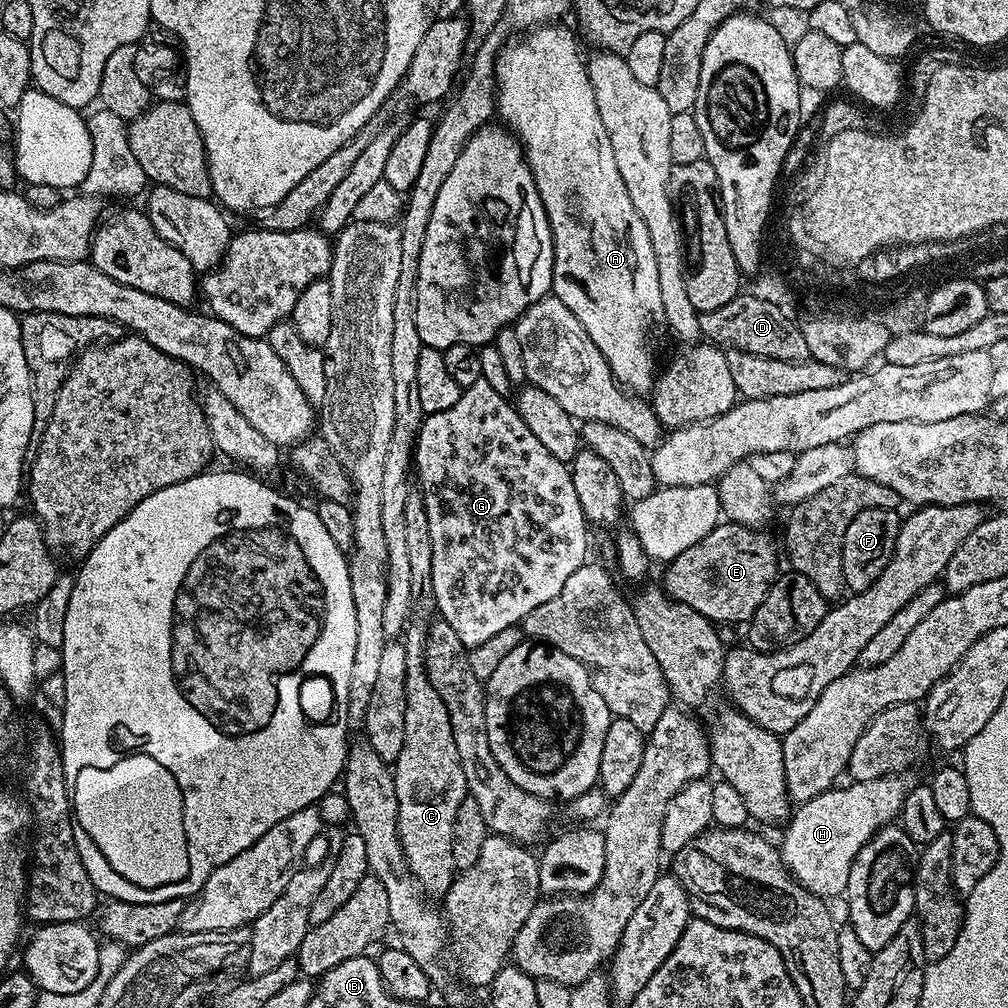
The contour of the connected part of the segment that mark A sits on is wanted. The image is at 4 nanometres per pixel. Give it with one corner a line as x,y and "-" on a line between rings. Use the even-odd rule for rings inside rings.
541,26
523,33
524,40
516,40
513,44
505,43
501,47
496,58
496,74
494,77
494,91
496,93
496,109
503,123
513,133
520,132
552,132
548,136
548,192
543,197
544,213
548,216
548,224
552,230
552,245
554,246
554,270
552,271
552,292
559,294
560,300
568,306
568,309
582,322
586,334
590,334
590,340
606,358
610,366
613,378
620,386
623,386
632,394
651,393
652,385
656,383
658,364
656,368
656,344
652,339
661,331
665,331
664,311
662,310
662,293
658,286
658,262
654,260
654,246
650,244
650,234
646,230
646,222
638,216
638,210
634,210
634,202
630,202
630,194
626,194
626,182
622,182
622,174
618,174
618,162
614,162
614,149
609,146
610,134
603,132
602,114
598,114
598,102
594,94
594,86
590,86
588,77
588,65
585,57
580,57
580,48
576,45
576,36
568,28
556,28
560,26
-
524,92
532,92
536,101
532,104
532,116
524,116
-
596,150
602,151
604,156
596,156

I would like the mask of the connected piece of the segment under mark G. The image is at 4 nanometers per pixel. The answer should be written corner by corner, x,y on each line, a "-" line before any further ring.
480,379
474,382
474,386
461,391
458,402
450,406
450,410
441,412
430,412
425,415
421,422
420,432
417,434
414,447
414,474
419,480
418,491
424,498
426,506
426,518
430,518
430,539
434,546
434,562
432,563
432,594
431,599
436,600
436,608
439,619
448,623
450,630
462,638
464,647
471,650
482,646
482,642
494,638
494,634
499,634
507,628
517,627
530,610
542,606
542,602
550,602
562,586
566,586
566,578
574,574
589,559
588,556
588,528
589,521
584,519
582,502
578,502
578,494
574,491
572,481
572,469
565,461
554,458
538,438
534,438
534,433
526,422
516,412
515,403
508,396
498,394
490,386
489,382

